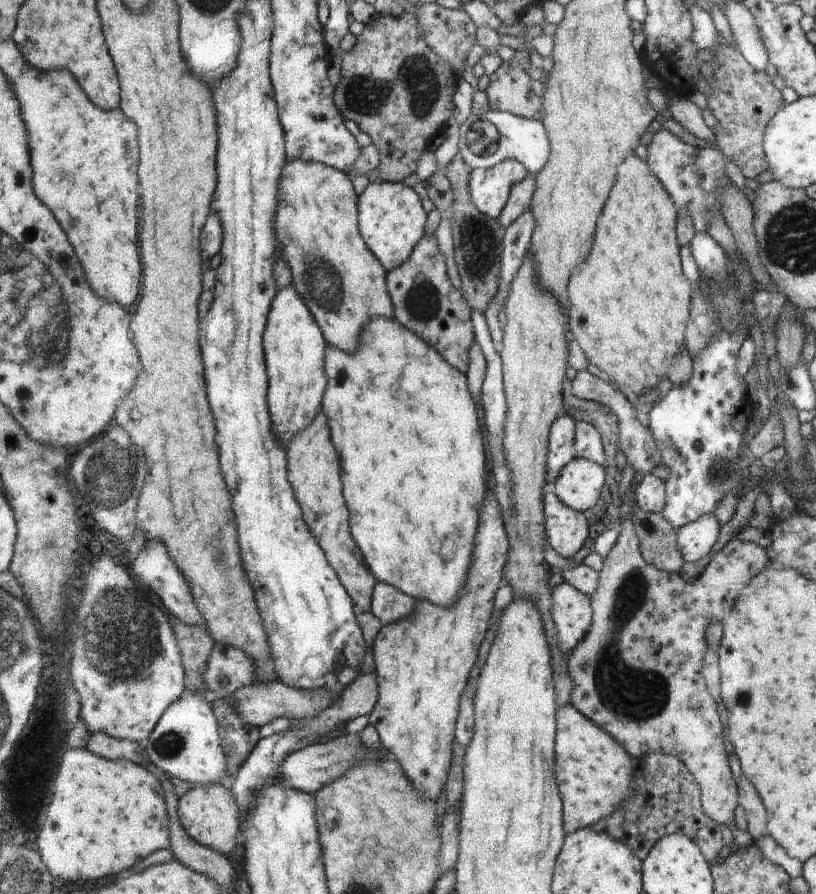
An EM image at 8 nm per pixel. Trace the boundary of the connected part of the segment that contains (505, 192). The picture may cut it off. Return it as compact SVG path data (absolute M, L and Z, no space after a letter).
M501 160L489 169L472 169L469 178L471 203L482 214L498 219L514 186L528 176L529 171L518 161Z

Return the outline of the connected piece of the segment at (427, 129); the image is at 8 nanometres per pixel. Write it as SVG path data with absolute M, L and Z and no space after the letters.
M411 12L400 16L374 16L365 24L362 34L356 37L353 49L341 53L342 68L335 102L341 113L348 120L358 125L372 139L379 152L377 166L380 179L390 182L404 182L417 169L417 160L424 156L424 150L430 144L430 138L436 138L450 114L452 114L452 94L456 78L450 72L450 63L440 58L433 49L424 42L423 32L418 30L418 20Z

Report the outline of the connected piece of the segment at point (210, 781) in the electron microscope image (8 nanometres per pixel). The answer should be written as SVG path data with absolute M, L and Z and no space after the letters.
M194 687L188 690L190 694L168 708L145 743L146 752L149 752L152 762L168 776L193 782L195 786L230 785L229 760L220 720L212 702L208 702L206 696L194 693L194 690Z

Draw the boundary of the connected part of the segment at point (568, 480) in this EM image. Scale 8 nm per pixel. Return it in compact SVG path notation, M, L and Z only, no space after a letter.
M573 458L552 483L551 490L566 506L584 512L598 502L605 486L606 470L598 463Z

